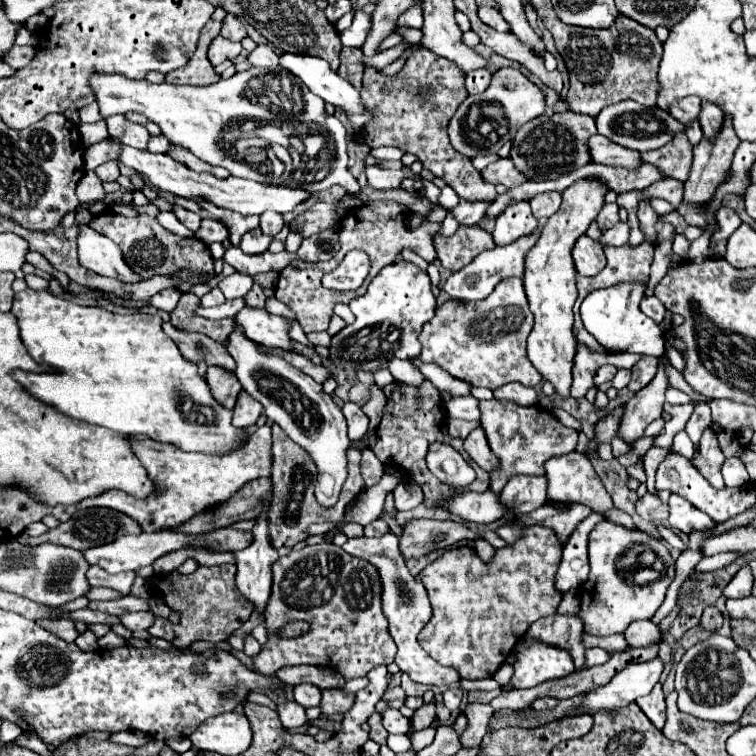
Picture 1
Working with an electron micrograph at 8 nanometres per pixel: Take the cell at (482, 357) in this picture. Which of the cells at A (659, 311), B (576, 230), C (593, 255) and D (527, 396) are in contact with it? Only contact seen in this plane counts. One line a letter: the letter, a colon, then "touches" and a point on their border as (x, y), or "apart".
A: apart
B: touches (530, 331)
C: apart
D: touches (516, 382)

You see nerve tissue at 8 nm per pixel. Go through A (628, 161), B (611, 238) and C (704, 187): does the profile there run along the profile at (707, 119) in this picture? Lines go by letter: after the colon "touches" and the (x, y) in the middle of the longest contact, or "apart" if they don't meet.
A: apart
B: apart
C: touches (718, 131)

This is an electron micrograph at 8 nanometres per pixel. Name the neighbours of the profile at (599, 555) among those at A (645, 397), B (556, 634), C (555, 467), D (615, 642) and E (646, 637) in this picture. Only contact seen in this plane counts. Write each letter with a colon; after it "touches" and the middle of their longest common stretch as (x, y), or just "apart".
A: apart
B: touches (582, 623)
C: touches (619, 524)
D: touches (602, 637)
E: touches (635, 621)

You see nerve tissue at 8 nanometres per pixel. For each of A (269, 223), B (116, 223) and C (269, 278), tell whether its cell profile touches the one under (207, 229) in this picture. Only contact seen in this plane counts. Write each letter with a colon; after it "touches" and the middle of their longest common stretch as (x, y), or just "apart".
A: apart
B: touches (201, 240)
C: apart

